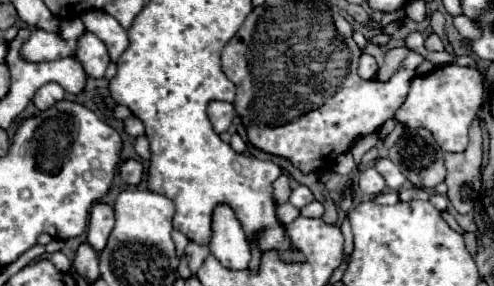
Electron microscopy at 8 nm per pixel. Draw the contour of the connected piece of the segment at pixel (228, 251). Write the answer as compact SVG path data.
M218 206L212 222L210 254L228 270L246 270L250 262L250 248L244 230L228 206Z

